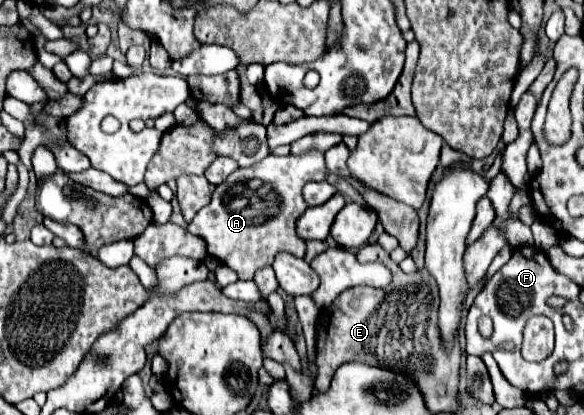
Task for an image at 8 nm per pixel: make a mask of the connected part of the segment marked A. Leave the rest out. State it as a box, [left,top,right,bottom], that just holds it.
[187,150,327,280]

